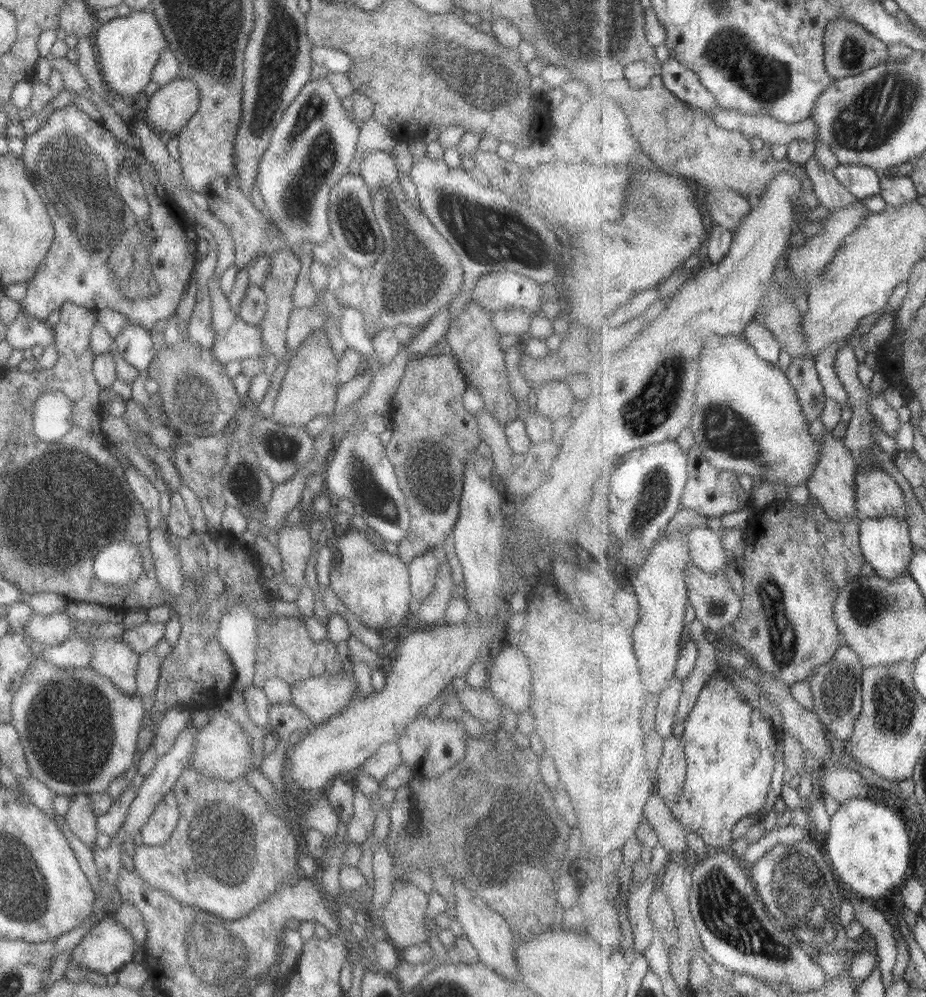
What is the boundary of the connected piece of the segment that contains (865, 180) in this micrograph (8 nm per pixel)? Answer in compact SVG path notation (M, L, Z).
M840 164L833 171L841 184L857 198L863 199L881 194L879 172L872 166Z

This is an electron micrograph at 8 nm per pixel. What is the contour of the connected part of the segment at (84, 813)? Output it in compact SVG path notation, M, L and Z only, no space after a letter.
M77 792L70 797L67 811L62 816L67 829L87 847L94 846L97 836L96 814L88 795Z

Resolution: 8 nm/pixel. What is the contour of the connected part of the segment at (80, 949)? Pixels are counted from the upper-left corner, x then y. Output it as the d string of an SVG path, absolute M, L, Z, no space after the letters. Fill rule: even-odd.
M104 914L87 934L70 950L68 968L79 967L91 973L106 976L117 973L125 965L132 962L136 947L131 935L114 919Z

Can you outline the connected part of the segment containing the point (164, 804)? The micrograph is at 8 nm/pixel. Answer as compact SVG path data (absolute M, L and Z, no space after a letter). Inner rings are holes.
M171 791L153 807L138 834L143 845L157 847L165 844L178 820L178 806Z

